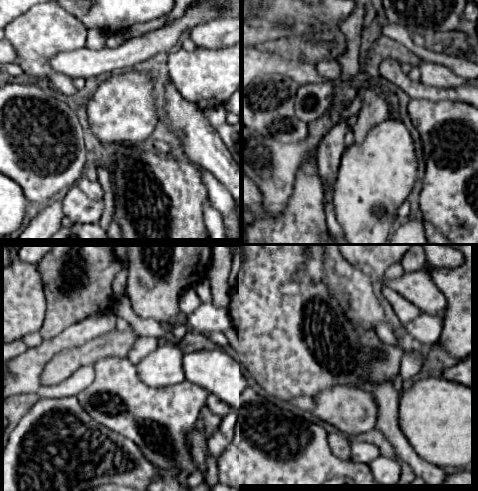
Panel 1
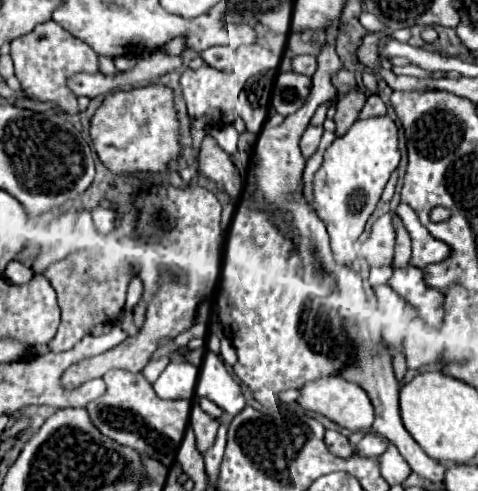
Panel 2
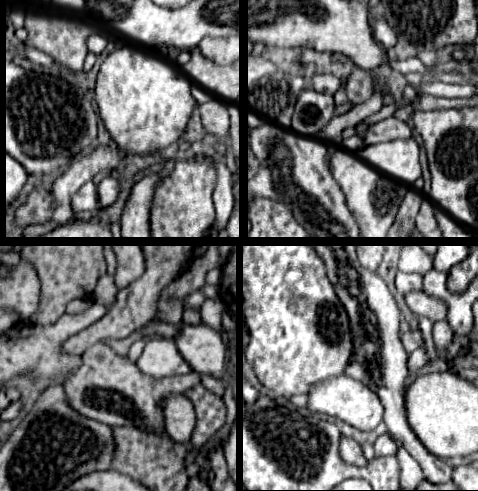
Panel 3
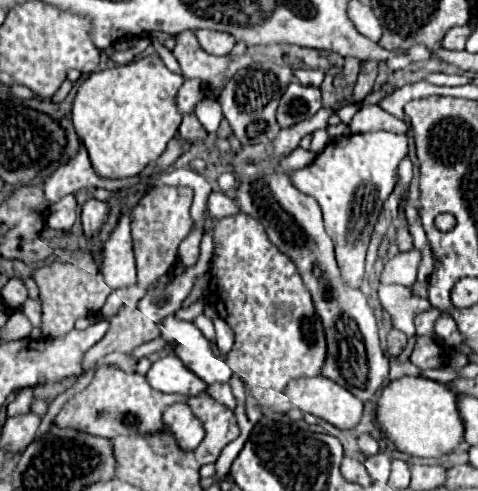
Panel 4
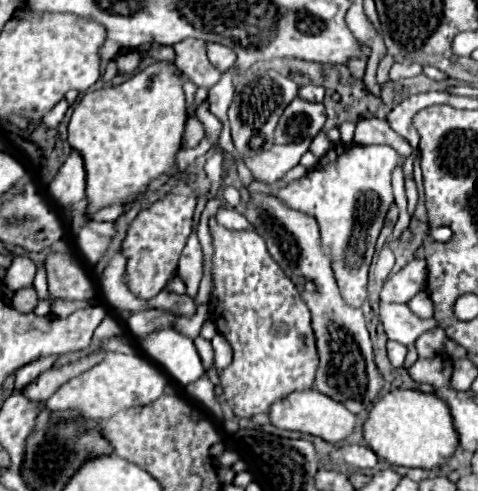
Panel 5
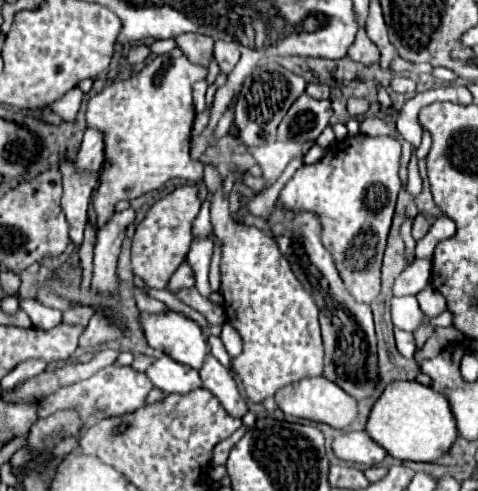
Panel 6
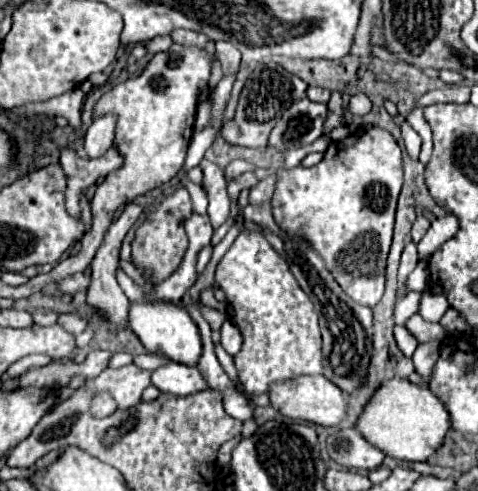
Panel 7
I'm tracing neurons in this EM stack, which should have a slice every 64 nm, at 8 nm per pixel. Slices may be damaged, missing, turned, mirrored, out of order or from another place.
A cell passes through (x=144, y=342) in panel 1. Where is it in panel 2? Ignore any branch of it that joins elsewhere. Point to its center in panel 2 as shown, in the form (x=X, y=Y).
(x=153, y=370)

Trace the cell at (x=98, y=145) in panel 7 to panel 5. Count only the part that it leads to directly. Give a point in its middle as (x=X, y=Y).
(x=67, y=189)

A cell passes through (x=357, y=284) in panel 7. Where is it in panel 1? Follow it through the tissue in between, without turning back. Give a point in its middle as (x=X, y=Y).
(x=376, y=178)

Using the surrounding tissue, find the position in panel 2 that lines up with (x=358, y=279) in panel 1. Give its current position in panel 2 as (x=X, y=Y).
(x=349, y=273)

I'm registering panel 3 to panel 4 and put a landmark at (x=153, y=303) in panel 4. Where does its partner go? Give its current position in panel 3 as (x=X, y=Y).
(x=162, y=300)

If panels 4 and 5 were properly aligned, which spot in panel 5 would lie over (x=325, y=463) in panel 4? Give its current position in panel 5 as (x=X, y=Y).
(x=300, y=469)

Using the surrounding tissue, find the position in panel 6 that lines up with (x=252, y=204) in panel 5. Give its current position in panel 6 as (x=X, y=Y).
(x=261, y=197)

